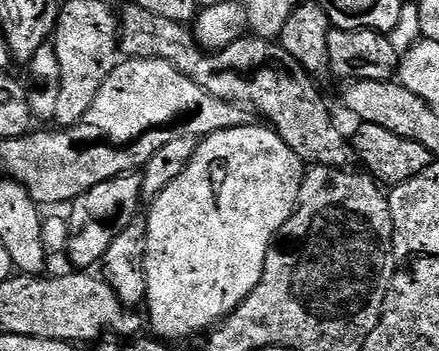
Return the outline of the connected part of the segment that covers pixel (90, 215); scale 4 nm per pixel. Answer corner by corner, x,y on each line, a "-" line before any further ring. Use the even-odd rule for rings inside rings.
129,173
104,181
72,201
68,209
68,231
71,235
68,253
71,261
78,266
75,268
86,271
103,260
106,249
132,225
131,221
143,195
143,178
139,174

